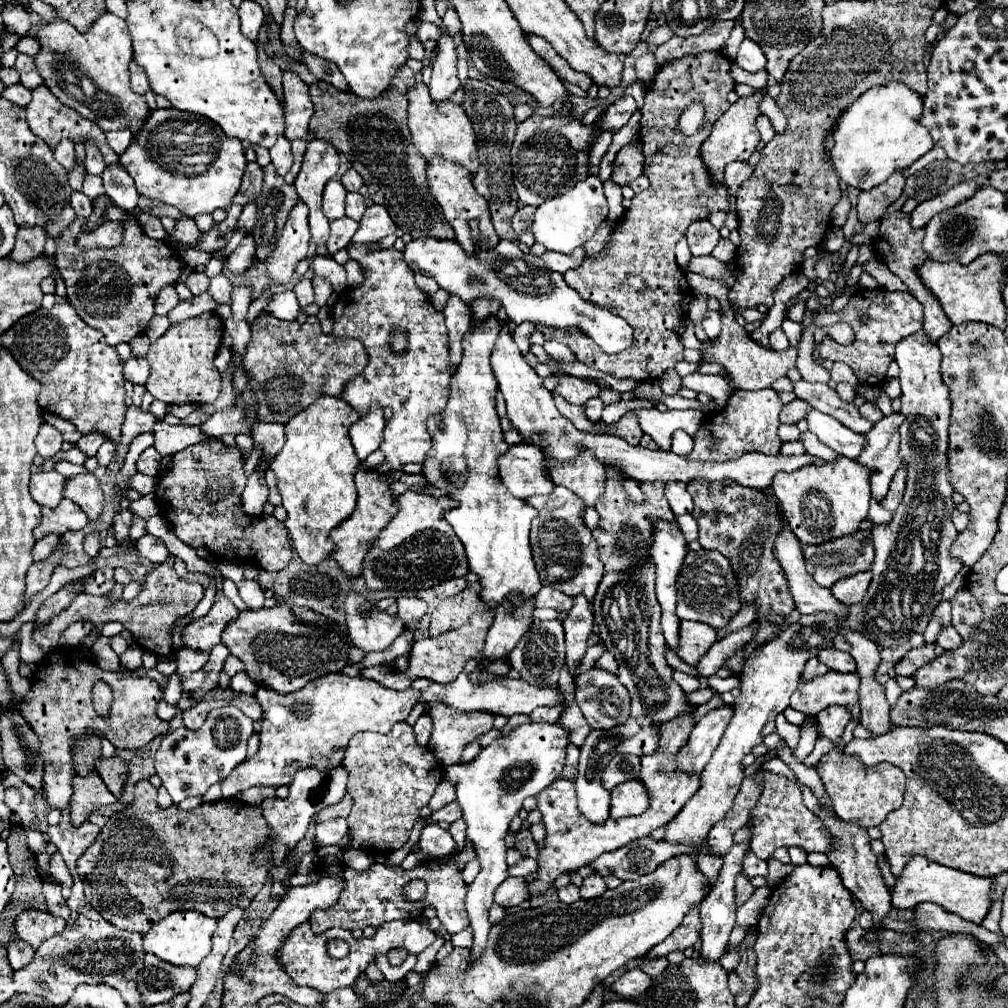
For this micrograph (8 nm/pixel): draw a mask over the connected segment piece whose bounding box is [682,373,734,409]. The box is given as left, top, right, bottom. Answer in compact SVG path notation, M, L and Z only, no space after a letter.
M692 373L682 379L684 387L692 387L696 393L706 393L714 399L716 409L724 409L734 393L734 389L728 385L728 381L722 375L700 375Z

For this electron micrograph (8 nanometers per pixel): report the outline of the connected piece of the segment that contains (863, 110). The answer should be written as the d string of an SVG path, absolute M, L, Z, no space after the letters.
M882 85L862 93L848 109L838 117L832 139L834 147L830 157L834 161L838 177L862 191L884 183L894 171L912 165L918 157L928 153L934 143L926 127L920 125L922 97L906 85Z

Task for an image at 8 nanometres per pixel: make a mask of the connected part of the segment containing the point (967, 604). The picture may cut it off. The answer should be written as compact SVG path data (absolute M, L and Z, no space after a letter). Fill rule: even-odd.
M962 587L950 603L952 603L952 627L960 633L962 639L970 639L974 635L974 629L978 629L984 619L978 601L966 587Z

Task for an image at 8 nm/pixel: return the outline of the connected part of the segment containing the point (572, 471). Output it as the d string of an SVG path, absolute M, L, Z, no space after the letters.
M580 453L572 463L550 465L550 477L556 485L564 485L576 493L588 507L594 507L606 489L606 471L590 453Z

